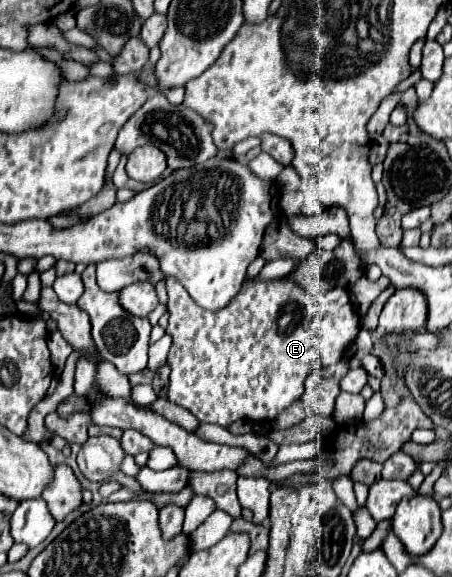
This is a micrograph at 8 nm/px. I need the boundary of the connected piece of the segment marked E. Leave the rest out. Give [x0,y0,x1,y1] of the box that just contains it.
[167,278,361,426]

